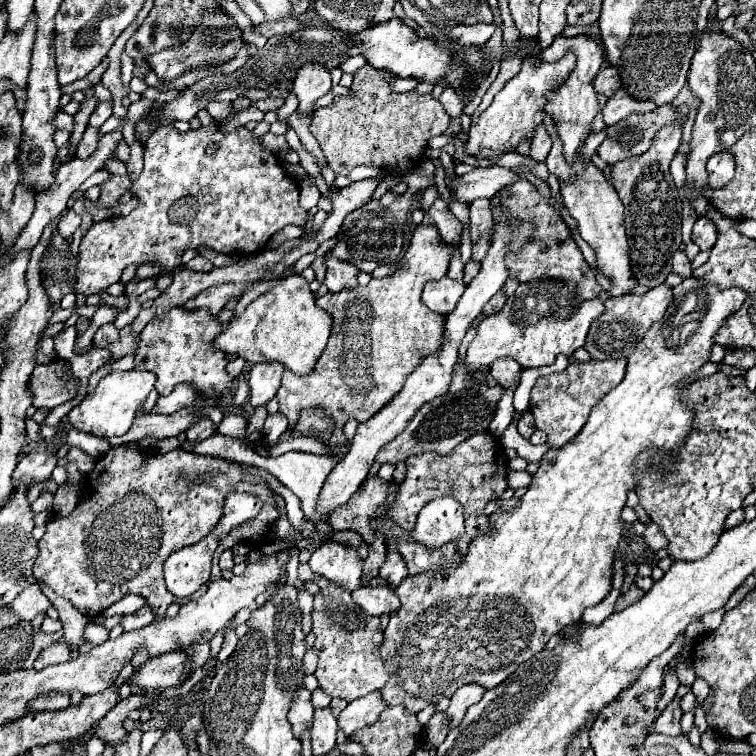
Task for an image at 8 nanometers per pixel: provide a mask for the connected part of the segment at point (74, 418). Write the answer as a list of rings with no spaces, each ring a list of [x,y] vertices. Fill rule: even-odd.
[[[114,370],[110,374],[106,374],[96,388],[68,414],[72,426],[80,432],[86,434],[94,434],[98,438],[110,438],[110,436],[122,436],[130,430],[134,416],[136,416],[136,408],[140,402],[144,402],[150,394],[150,390],[154,388],[156,378],[152,376],[152,372],[142,372],[142,370],[128,370],[128,372],[120,372]]]

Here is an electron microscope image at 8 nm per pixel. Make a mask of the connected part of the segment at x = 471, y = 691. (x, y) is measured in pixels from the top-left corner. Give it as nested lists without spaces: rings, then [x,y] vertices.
[[[480,684],[462,686],[462,688],[450,698],[450,706],[448,706],[448,710],[444,712],[444,716],[446,716],[446,720],[448,720],[448,726],[450,726],[450,728],[458,726],[460,720],[464,718],[464,712],[466,712],[472,704],[480,702],[480,698],[482,698],[484,692],[486,692],[486,690],[484,690]]]

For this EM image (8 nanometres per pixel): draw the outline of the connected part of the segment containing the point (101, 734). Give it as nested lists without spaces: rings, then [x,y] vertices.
[[[130,694],[128,698],[120,700],[98,724],[96,724],[96,734],[104,742],[120,742],[126,736],[126,730],[122,728],[122,722],[126,720],[128,712],[138,710],[144,702],[144,694]]]

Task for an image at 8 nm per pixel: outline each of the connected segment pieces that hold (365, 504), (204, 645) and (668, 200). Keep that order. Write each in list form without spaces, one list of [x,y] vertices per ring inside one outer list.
[[[370,476],[360,486],[360,492],[352,496],[352,500],[340,510],[336,510],[326,522],[334,530],[354,530],[364,542],[372,542],[374,532],[370,528],[370,518],[376,514],[376,508],[386,502],[390,506],[398,496],[398,484],[388,484],[378,476]]]
[[[200,640],[200,642],[192,644],[192,648],[188,648],[188,650],[184,650],[184,652],[188,652],[188,654],[192,656],[192,660],[194,660],[194,670],[196,670],[196,668],[202,668],[204,662],[208,660],[208,654],[210,654],[210,640]]]
[[[672,124],[668,128],[662,128],[646,154],[614,164],[610,174],[610,180],[618,190],[620,200],[624,202],[626,208],[626,236],[630,244],[632,276],[638,284],[646,288],[660,286],[666,280],[666,276],[672,270],[672,256],[682,244],[680,234],[682,202],[678,200],[678,190],[670,174],[670,160],[678,152],[680,142],[682,142],[682,126]]]

